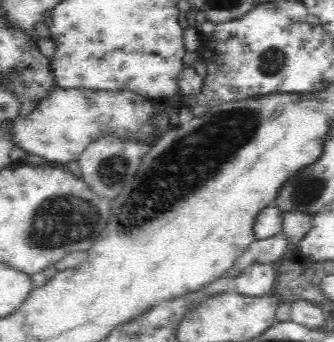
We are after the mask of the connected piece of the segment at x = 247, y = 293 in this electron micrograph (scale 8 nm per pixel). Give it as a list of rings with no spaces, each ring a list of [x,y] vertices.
[[[252,265],[236,279],[236,291],[244,297],[274,295],[277,271],[275,265]]]

